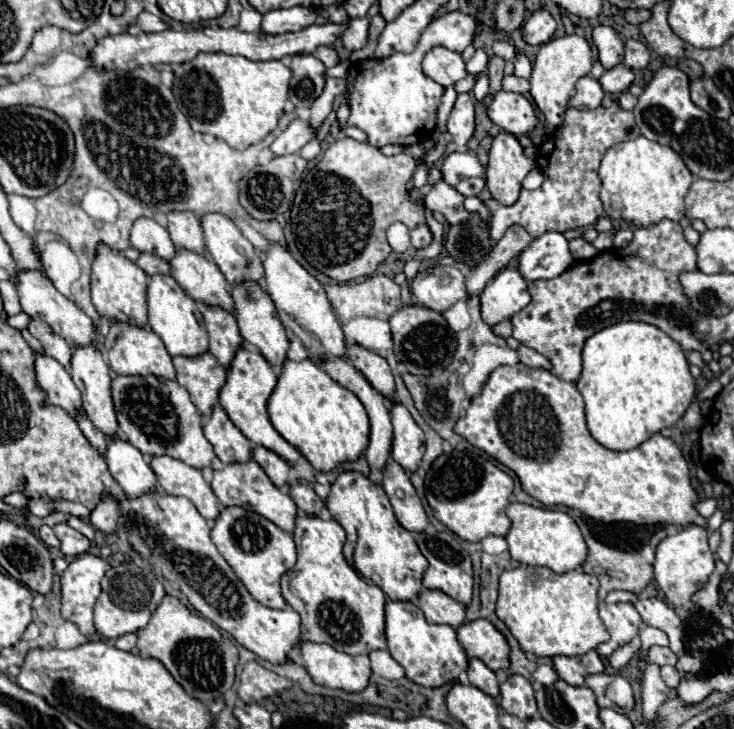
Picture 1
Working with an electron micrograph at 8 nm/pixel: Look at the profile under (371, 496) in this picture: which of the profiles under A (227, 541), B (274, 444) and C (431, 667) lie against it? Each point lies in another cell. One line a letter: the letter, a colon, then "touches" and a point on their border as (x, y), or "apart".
A: apart
B: apart
C: touches (401, 599)

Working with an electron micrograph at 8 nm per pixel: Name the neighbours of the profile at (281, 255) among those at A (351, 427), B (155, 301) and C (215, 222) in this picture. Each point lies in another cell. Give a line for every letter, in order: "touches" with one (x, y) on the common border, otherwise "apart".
A: touches (314, 361)
B: apart
C: touches (262, 266)

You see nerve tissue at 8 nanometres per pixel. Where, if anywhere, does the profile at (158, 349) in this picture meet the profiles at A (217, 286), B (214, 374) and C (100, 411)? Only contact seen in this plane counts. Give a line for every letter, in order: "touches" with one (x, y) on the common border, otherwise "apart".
A: apart
B: touches (174, 367)
C: touches (104, 356)

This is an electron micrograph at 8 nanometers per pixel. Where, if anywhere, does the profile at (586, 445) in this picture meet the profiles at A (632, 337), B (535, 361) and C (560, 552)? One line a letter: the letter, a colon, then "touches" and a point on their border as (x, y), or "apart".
A: touches (594, 437)
B: touches (533, 367)
C: touches (552, 507)

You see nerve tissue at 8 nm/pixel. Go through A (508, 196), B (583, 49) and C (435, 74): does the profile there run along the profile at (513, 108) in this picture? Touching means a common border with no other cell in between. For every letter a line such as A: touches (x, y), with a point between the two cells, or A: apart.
A: touches (508, 132)
B: touches (531, 101)
C: apart

